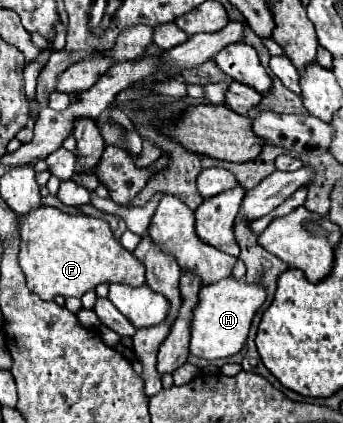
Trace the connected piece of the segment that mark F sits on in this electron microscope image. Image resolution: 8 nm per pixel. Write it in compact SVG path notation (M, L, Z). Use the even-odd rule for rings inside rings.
M41 205L19 217L19 239L19 267L25 273L27 287L45 301L53 301L55 295L81 297L99 283L127 283L133 287L145 283L143 265L115 241L109 223L103 219Z

